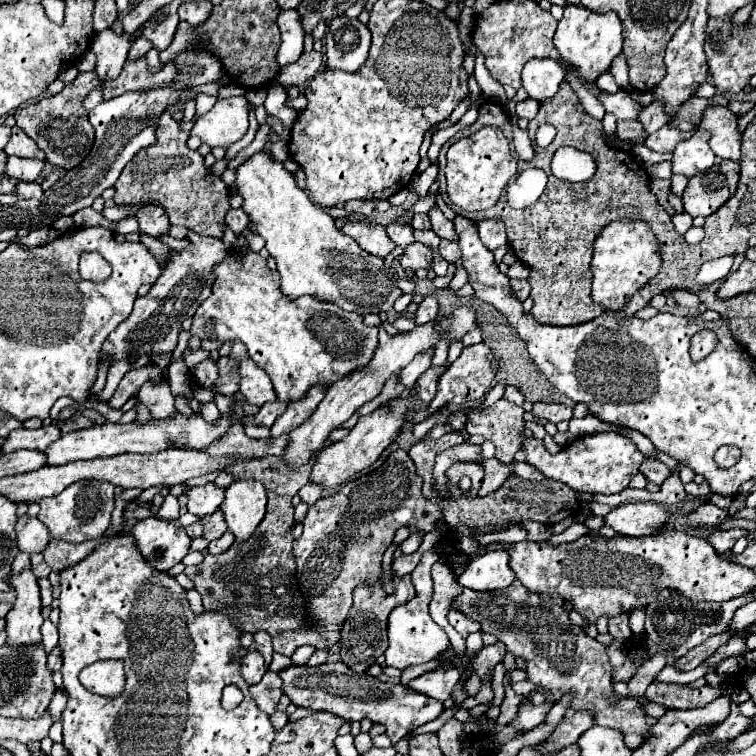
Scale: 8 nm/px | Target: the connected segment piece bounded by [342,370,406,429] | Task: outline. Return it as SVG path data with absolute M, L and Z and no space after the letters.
M398 370L398 372L392 374L388 382L386 382L386 384L384 385L384 389L381 391L381 393L372 401L367 402L357 411L355 411L354 414L348 419L348 421L346 421L344 425L342 425L342 427L352 429L360 416L364 416L366 414L369 414L370 412L373 412L380 405L405 393L406 388L404 388L404 386L402 386L402 384L398 382L398 374L400 374L400 372L401 370Z

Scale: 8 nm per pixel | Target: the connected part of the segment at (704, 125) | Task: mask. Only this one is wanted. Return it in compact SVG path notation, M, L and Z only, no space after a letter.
M710 106L696 130L710 132L710 148L720 158L740 160L740 134L736 128L736 116L726 106Z

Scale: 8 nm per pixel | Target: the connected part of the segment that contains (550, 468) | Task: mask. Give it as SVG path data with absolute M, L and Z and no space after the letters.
M608 432L608 434L594 434L594 436L582 436L572 440L566 448L562 448L556 456L548 454L542 440L526 438L522 442L522 448L526 450L526 462L532 466L538 466L548 478L558 480L576 492L622 492L628 488L634 474L638 474L638 466L644 460L644 454L638 450L638 446L624 434Z

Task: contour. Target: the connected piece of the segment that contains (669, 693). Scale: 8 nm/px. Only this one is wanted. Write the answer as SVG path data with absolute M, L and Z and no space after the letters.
M654 682L646 690L646 698L650 702L656 702L664 708L678 708L678 710L702 708L702 704L710 704L710 700L716 700L718 696L720 696L720 688L712 688L708 684L692 690L692 688L686 688L680 684Z

